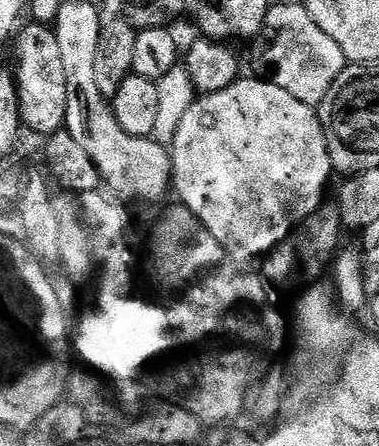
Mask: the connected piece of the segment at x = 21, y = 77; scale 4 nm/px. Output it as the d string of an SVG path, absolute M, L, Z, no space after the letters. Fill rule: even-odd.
M31 22L31 27L23 26L18 39L18 71L16 78L18 81L18 92L20 93L20 113L23 124L34 131L39 131L42 137L49 137L55 131L63 130L66 122L66 110L70 108L70 97L72 94L72 84L66 75L66 64L62 62L62 50L58 44L58 36L49 26L41 22Z

